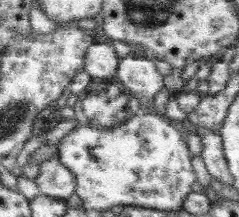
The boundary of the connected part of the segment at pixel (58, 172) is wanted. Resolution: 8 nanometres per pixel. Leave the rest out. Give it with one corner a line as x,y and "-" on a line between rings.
59,157
44,161
41,164
40,175
35,180
40,186
41,194
66,201
79,189
76,174

